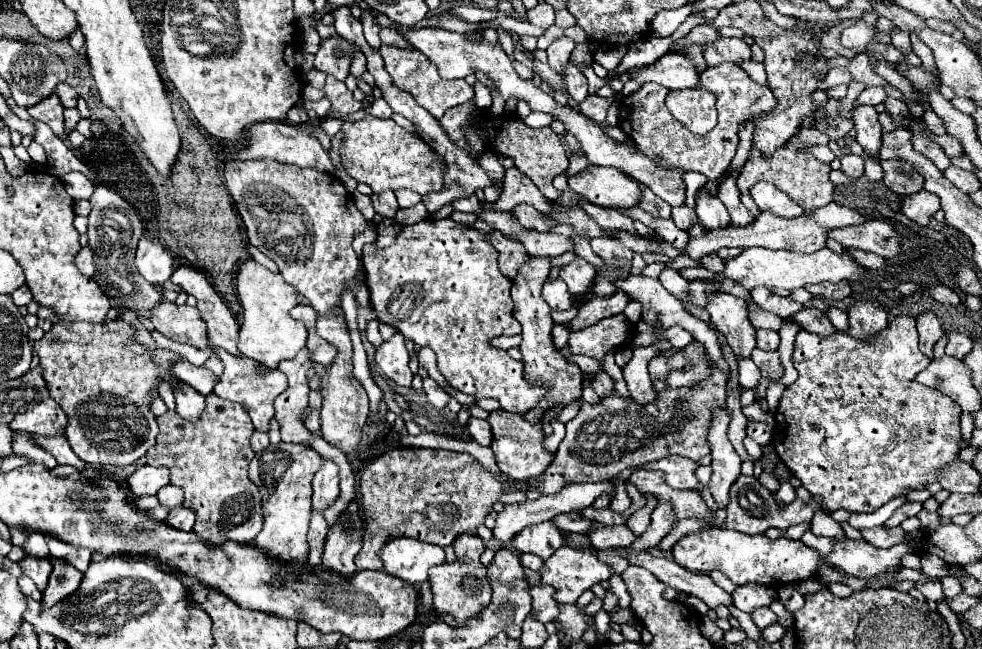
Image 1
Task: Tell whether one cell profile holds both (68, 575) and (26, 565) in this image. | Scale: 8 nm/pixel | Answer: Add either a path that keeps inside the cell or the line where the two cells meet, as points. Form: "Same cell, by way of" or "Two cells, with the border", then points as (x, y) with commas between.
Two cells, with the border (42, 594), (45, 592), (45, 589), (47, 588), (49, 582), (49, 577), (53, 572), (53, 566), (50, 558)

